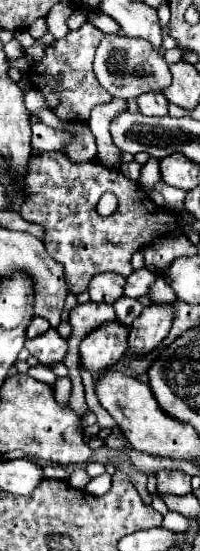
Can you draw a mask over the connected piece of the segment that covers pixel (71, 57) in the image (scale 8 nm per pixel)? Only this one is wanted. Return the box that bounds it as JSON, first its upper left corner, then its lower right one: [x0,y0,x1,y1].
[29,23,113,123]

